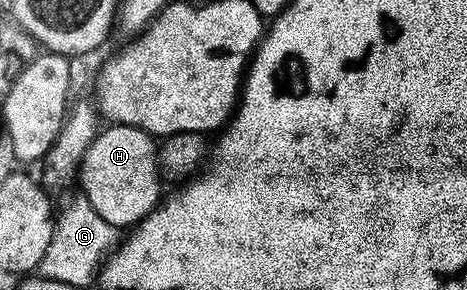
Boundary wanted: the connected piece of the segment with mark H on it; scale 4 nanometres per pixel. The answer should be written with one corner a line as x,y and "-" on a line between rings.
110,124
105,128
87,147
83,162
83,194
107,223
129,227
140,221
162,196
163,178
161,168
157,166
159,145
150,134
130,125

